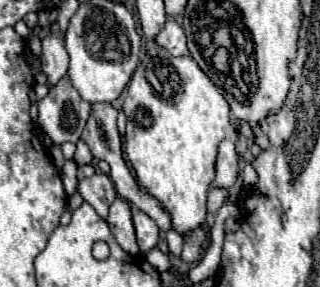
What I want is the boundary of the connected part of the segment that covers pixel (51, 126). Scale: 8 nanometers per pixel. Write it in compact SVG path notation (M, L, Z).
M62 77L38 103L38 123L56 145L64 141L76 143L88 113L90 103L78 95L66 77Z

